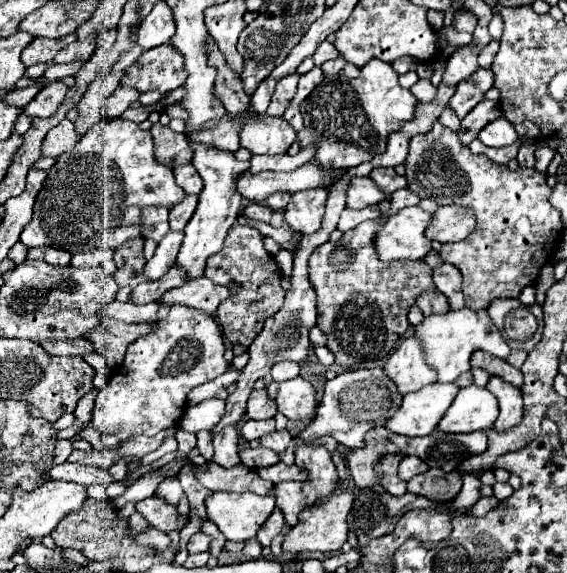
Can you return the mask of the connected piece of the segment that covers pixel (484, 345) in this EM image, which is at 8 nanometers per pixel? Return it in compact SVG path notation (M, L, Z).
M468 307L462 309L452 309L444 315L430 315L424 317L420 325L416 325L416 335L420 337L424 351L426 351L426 361L438 371L438 381L450 383L456 381L460 373L468 371L470 367L470 355L474 351L486 351L494 353L500 359L508 359L510 347L506 341L500 341L500 335L492 335L492 321L486 311L474 311L470 313Z

